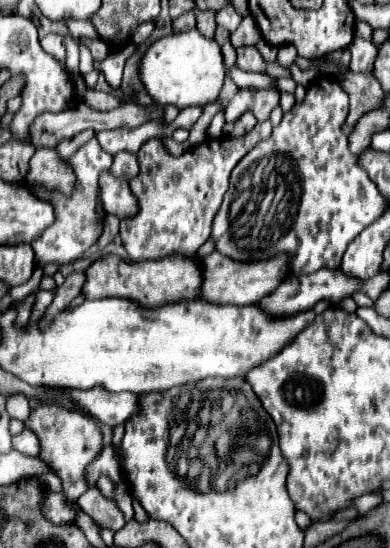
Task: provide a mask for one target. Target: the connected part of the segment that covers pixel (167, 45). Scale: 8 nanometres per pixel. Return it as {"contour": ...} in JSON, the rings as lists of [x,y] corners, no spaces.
{"contour":[[[199,30],[173,32],[171,36],[153,42],[145,52],[141,60],[141,78],[157,104],[175,104],[179,108],[205,106],[215,102],[223,88],[225,64],[221,46],[211,38],[205,38]]]}

